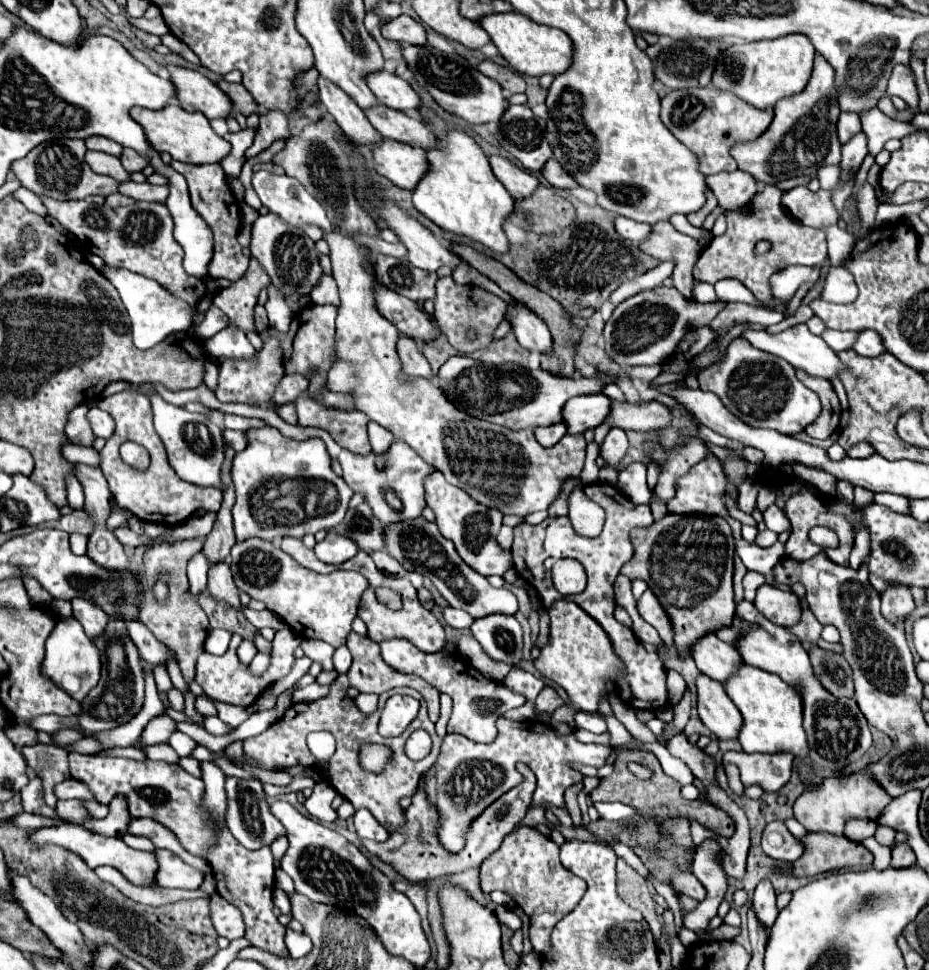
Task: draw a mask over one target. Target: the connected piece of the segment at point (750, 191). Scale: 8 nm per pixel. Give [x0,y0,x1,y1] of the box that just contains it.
[707,170,759,210]

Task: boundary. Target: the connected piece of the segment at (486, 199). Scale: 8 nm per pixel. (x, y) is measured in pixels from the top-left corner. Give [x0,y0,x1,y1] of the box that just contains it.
[413,130,515,254]

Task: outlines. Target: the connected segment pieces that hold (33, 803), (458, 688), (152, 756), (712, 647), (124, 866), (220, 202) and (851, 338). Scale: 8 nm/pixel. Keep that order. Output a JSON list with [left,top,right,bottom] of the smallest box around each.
[[21,774,57,818],[381,640,525,742],[139,744,177,764],[691,634,745,684],[29,822,157,886],[171,160,249,280],[821,330,859,352]]

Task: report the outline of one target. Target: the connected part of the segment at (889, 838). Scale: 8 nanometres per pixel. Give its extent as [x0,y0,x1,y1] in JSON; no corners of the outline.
[875,825,896,846]

